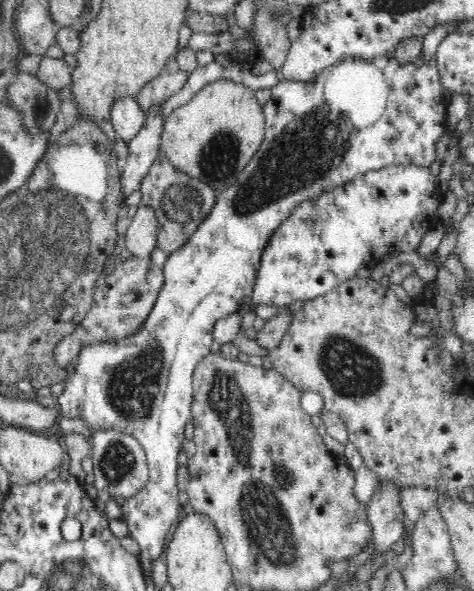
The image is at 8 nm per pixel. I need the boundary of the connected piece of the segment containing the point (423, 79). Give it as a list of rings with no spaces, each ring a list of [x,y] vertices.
[[[395,52],[386,53],[383,56],[374,57],[371,60],[362,60],[358,57],[343,58],[342,61],[337,61],[334,65],[327,66],[321,73],[318,73],[313,81],[297,82],[282,78],[271,88],[270,98],[263,106],[264,120],[266,131],[263,142],[259,150],[253,154],[253,158],[247,163],[247,166],[239,172],[236,178],[237,184],[228,186],[224,191],[217,193],[215,204],[211,208],[211,212],[202,220],[202,223],[197,227],[197,230],[189,237],[189,240],[175,250],[175,253],[169,254],[165,265],[162,267],[164,274],[164,282],[151,312],[147,314],[147,318],[141,324],[141,328],[133,334],[127,334],[123,338],[111,338],[108,342],[93,342],[93,344],[85,344],[79,352],[79,356],[69,362],[65,366],[64,374],[64,389],[57,398],[60,414],[65,418],[80,419],[85,423],[91,434],[97,431],[116,430],[123,434],[133,436],[137,442],[143,447],[145,451],[146,460],[148,461],[148,484],[135,497],[127,499],[121,507],[123,508],[121,520],[129,525],[130,537],[135,539],[141,548],[141,566],[144,572],[151,573],[151,565],[149,562],[159,558],[166,548],[165,540],[173,522],[177,522],[179,518],[179,494],[180,491],[177,485],[177,471],[179,470],[179,462],[177,461],[179,449],[182,447],[184,441],[185,426],[192,422],[191,405],[194,399],[194,370],[197,363],[201,362],[212,350],[211,346],[214,341],[213,329],[215,323],[227,315],[237,313],[239,303],[245,296],[251,296],[253,286],[255,286],[255,272],[260,266],[263,249],[266,248],[271,236],[277,227],[282,222],[289,218],[291,211],[301,204],[301,202],[311,198],[318,197],[321,193],[332,191],[334,188],[342,186],[351,179],[359,175],[364,175],[370,170],[379,170],[389,165],[415,165],[429,168],[433,162],[438,161],[437,143],[438,140],[447,133],[447,110],[451,95],[447,89],[444,88],[440,81],[440,74],[438,66],[436,65],[436,56],[429,61],[419,56],[409,64],[401,64],[395,57]]]

